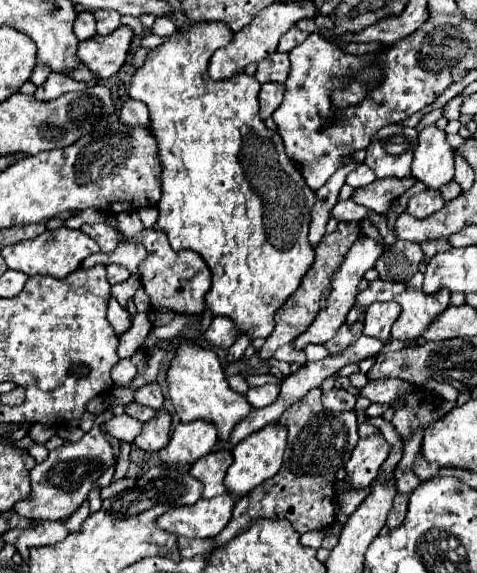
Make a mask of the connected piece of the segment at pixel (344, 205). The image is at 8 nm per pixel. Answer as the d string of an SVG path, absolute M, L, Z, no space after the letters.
M353 200L337 202L335 208L331 210L331 218L337 218L339 222L341 220L361 220L361 218L367 218L367 214L369 214L369 210L365 206L355 204Z

